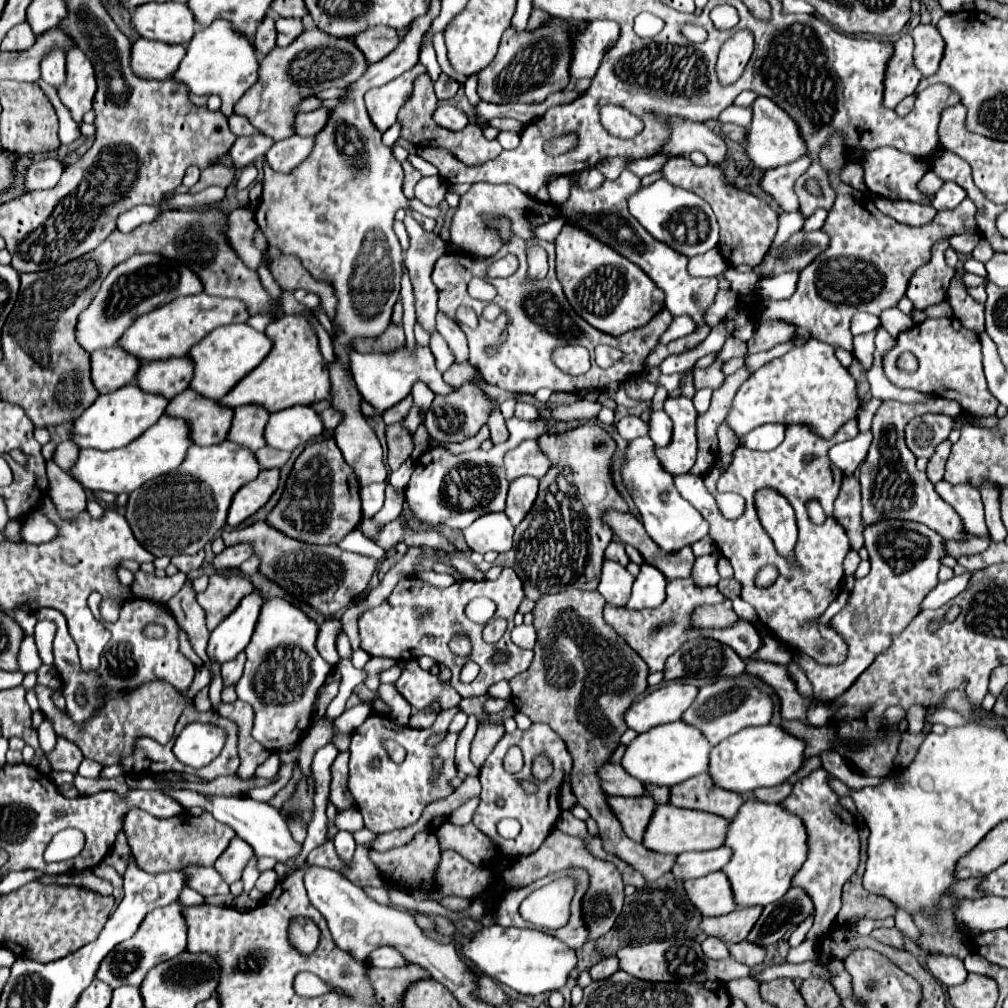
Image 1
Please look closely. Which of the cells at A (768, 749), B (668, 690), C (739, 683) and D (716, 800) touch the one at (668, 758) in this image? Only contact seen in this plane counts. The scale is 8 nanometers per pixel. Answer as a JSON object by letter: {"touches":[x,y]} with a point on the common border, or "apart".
{"A":{"touches":[709,758]},"B":{"touches":[660,724]},"C":{"touches":[699,729]},"D":{"touches":[687,778]}}

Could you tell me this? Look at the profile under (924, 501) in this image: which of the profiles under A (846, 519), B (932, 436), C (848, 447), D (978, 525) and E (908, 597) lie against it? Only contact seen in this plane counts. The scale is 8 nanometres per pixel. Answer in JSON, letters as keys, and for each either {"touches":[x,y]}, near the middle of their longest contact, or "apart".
{"A":{"touches":[860,502]},"B":{"touches":[905,437]},"C":{"touches":[868,449]},"D":{"touches":[951,506]},"E":{"touches":[910,520]}}

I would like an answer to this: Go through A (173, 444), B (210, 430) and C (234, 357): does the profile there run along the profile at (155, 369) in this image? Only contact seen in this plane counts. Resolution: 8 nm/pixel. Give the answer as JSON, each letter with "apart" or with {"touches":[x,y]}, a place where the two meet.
{"A":"apart","B":{"touches":[179,392]},"C":{"touches":[193,370]}}

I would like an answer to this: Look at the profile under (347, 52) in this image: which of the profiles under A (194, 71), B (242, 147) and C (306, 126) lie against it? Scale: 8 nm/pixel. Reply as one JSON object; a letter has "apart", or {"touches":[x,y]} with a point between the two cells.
{"A":{"touches":[250,87]},"B":{"touches":[269,136]},"C":{"touches":[294,123]}}

